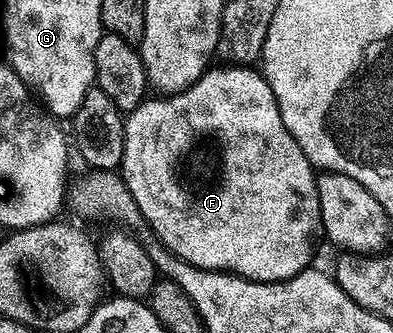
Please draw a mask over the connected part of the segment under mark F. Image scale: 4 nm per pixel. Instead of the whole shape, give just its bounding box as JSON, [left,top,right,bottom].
[122,66,322,284]

